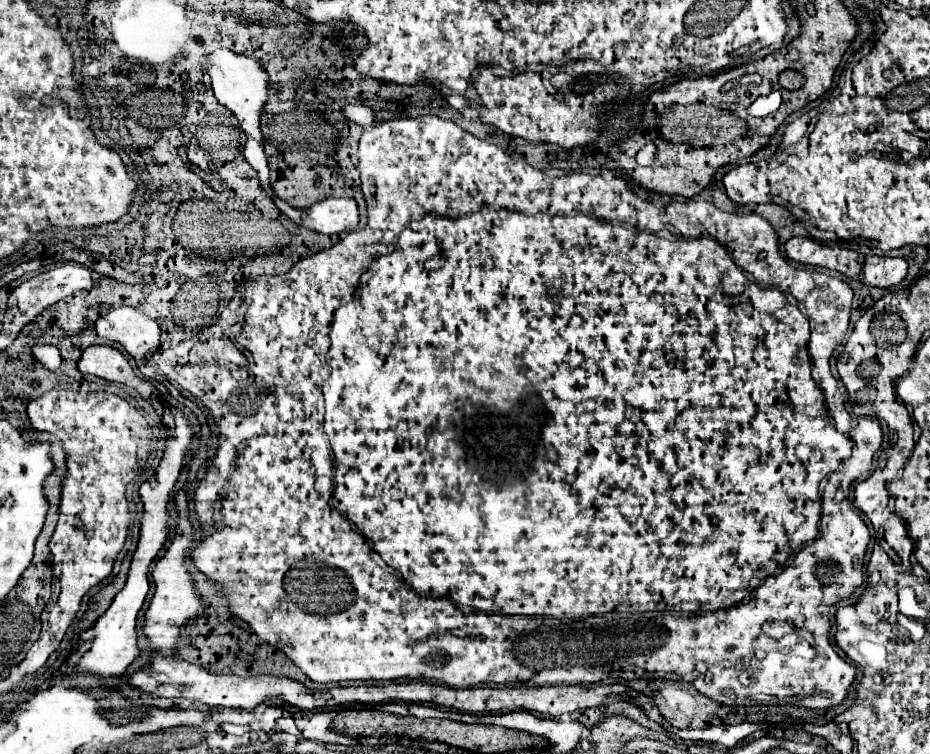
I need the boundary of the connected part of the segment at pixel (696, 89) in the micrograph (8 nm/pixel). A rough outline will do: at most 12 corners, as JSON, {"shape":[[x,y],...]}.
{"shape":[[740,74],[714,78],[684,78],[666,90],[654,92],[654,108],[676,100],[716,98],[720,88]]}

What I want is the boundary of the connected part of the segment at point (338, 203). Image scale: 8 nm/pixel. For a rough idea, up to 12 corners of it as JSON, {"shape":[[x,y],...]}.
{"shape":[[354,198],[306,208],[304,226],[322,234],[356,230]]}

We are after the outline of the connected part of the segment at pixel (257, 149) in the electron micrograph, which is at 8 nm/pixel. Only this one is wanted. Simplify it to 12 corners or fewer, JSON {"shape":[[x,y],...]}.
{"shape":[[216,50],[204,66],[216,100],[248,136],[244,156],[266,188],[260,116],[270,76],[256,58]]}

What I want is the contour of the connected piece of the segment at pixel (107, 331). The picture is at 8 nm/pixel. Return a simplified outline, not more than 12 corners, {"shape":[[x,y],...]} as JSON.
{"shape":[[132,306],[96,322],[100,338],[138,360],[158,348],[160,328]]}

